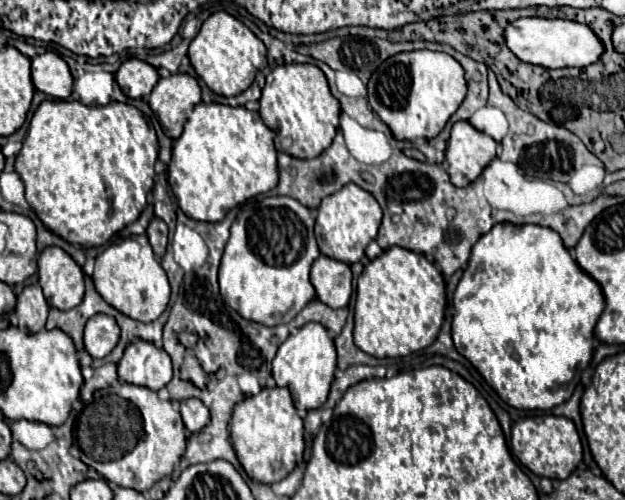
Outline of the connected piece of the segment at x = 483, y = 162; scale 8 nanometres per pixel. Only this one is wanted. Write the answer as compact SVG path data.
M456 122L452 126L452 134L446 148L446 168L452 184L464 188L470 182L474 182L482 174L482 170L490 164L490 160L496 156L496 148L498 142L494 142L494 138L490 138L488 134L476 130L470 122Z

